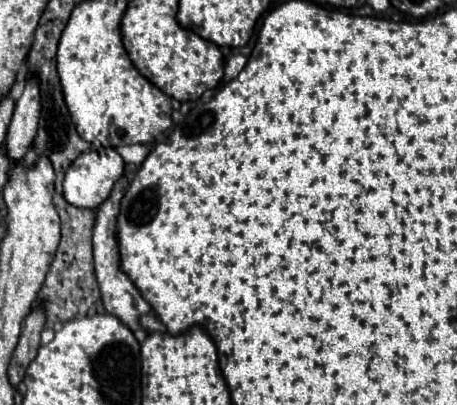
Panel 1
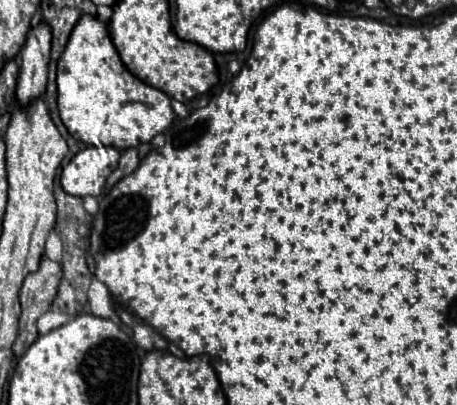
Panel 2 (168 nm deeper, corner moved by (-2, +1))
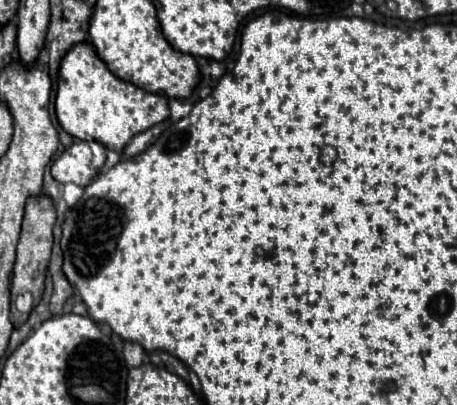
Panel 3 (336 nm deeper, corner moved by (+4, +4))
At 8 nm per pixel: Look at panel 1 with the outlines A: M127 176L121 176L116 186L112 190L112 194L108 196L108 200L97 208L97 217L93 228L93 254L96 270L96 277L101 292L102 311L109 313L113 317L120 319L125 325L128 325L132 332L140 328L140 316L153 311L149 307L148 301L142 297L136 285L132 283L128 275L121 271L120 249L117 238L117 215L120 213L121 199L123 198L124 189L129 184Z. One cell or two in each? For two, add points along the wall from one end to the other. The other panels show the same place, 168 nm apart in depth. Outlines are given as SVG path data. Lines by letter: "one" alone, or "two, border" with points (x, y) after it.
A: one

